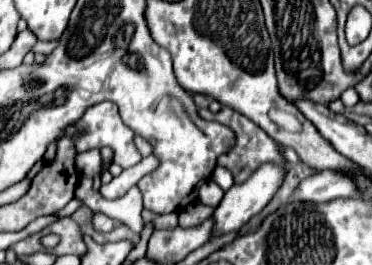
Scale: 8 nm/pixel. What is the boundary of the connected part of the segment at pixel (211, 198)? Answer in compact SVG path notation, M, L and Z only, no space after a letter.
M207 180L201 188L199 188L199 200L203 204L209 204L209 206L217 206L221 202L221 196L223 196L223 190L213 182L213 180Z

